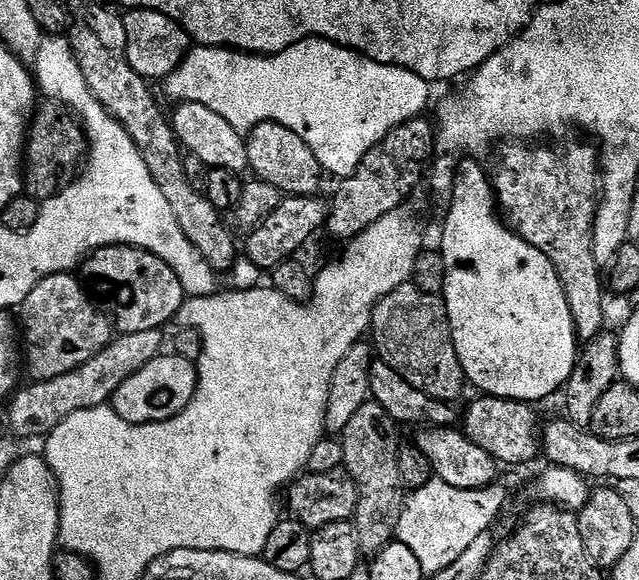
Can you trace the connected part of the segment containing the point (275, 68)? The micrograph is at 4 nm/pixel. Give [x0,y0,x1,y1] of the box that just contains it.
[165,38,432,174]

